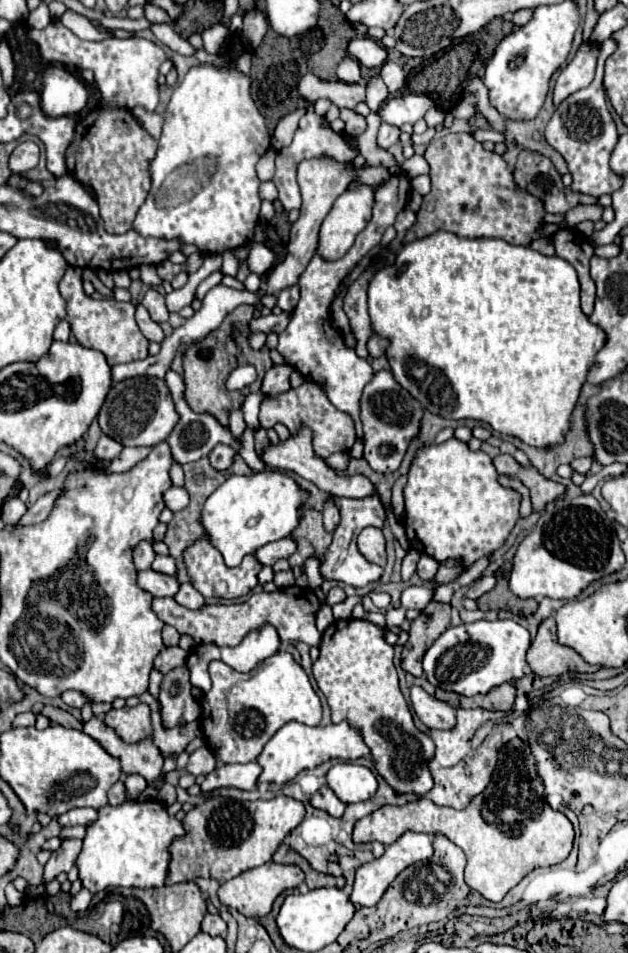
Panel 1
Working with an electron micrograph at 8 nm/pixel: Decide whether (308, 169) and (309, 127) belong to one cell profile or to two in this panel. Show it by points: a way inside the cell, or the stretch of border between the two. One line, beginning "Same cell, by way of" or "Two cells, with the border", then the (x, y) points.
Two cells, with the border (302, 196), (296, 179), (296, 171), (298, 165), (303, 160), (311, 158), (320, 159), (320, 157), (329, 157), (332, 158), (332, 161), (336, 161)

